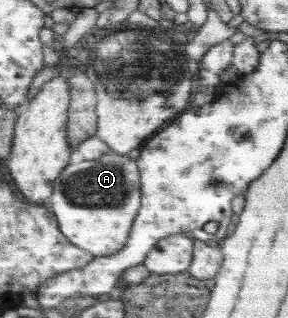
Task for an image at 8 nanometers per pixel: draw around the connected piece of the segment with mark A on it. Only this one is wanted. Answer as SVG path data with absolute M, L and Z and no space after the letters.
M110 151L99 159L69 164L69 169L57 177L57 193L52 193L47 206L55 214L62 233L71 243L94 256L112 256L123 249L140 208L139 178L136 161Z

